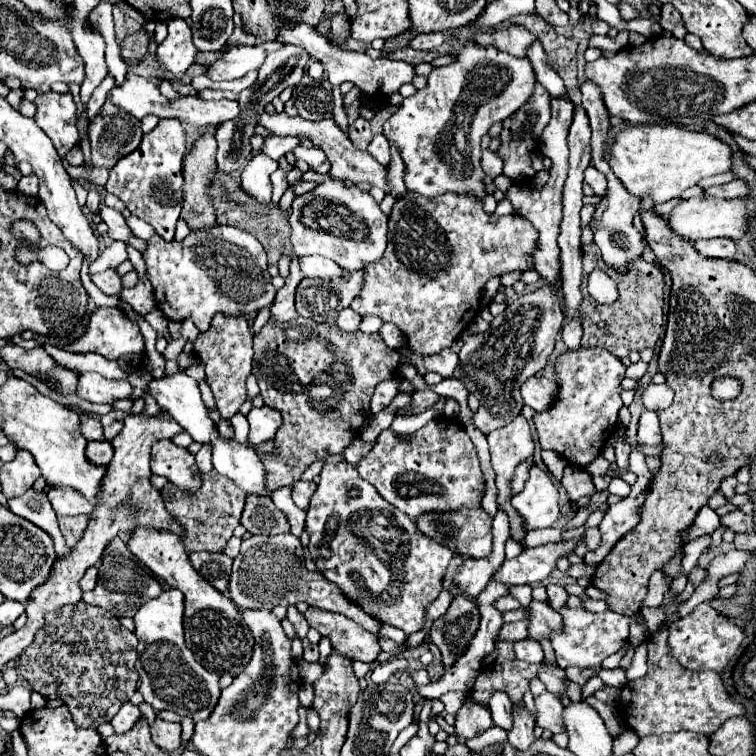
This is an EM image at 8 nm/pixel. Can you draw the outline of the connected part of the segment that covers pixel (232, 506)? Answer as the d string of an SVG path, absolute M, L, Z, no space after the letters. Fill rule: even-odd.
M216 470L202 474L202 490L200 494L180 494L176 486L170 482L162 488L162 498L168 514L180 524L182 528L182 542L186 552L224 552L226 542L232 538L234 528L240 524L240 516L244 510L246 494Z

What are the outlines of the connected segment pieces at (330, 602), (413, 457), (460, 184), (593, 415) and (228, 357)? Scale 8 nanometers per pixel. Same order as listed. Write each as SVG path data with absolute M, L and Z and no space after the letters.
M278 534L278 536L252 536L244 540L240 550L240 558L234 560L232 566L232 584L230 584L230 598L236 602L238 608L244 610L272 610L274 606L290 606L298 602L308 602L310 606L318 606L330 612L344 614L360 624L364 630L380 636L380 620L366 614L360 606L348 600L342 590L326 580L320 572L310 572L304 564L302 542L294 534Z
M446 416L430 420L422 430L414 432L408 440L398 438L398 432L394 432L390 428L384 430L378 436L374 448L360 460L360 464L356 468L358 468L360 476L364 480L368 480L380 492L380 496L384 500L388 500L390 504L394 504L396 508L406 512L410 518L418 518L428 512L442 514L442 512L454 512L454 510L462 510L462 508L470 508L470 510L480 508L480 502L486 492L486 478L480 468L476 446L468 438L464 426L450 424L450 418L446 418Z
M468 42L462 48L462 52L458 52L458 60L454 64L434 68L428 76L428 86L418 90L414 96L406 98L384 126L384 136L388 138L388 142L394 142L400 148L400 154L404 158L406 188L426 198L452 192L460 196L468 194L474 196L478 202L484 202L488 192L484 184L486 174L480 166L480 138L490 130L492 124L520 110L534 94L534 86L536 72L526 58L514 58L496 48L484 48L476 42Z
M580 348L578 352L562 354L556 362L556 372L560 396L552 410L536 414L538 442L544 450L554 450L570 460L570 464L586 468L602 452L618 422L618 410L624 406L620 382L624 380L626 366L604 348Z
M216 314L210 330L200 334L200 338L194 342L194 352L206 362L206 382L214 392L220 416L230 420L246 402L246 378L252 370L252 332L248 320Z

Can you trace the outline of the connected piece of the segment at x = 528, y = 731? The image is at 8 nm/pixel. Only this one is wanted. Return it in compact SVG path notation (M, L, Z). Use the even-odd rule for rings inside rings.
M514 706L514 730L508 732L508 740L514 748L520 748L520 750L528 750L534 742L536 742L536 736L534 736L534 718L532 714L524 708L524 710L516 710Z

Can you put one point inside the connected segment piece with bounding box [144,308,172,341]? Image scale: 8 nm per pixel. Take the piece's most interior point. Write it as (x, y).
(156, 318)

